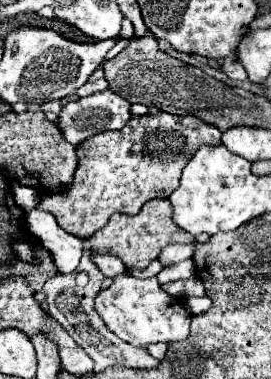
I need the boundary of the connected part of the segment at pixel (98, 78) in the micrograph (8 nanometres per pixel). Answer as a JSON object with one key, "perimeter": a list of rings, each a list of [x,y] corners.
{"perimeter":[[[99,67],[99,69],[93,73],[93,77],[89,77],[89,81],[87,81],[83,87],[77,89],[75,95],[77,95],[77,97],[87,97],[87,95],[93,95],[93,93],[103,91],[103,89],[107,89],[107,81],[105,81],[103,69]]]}

